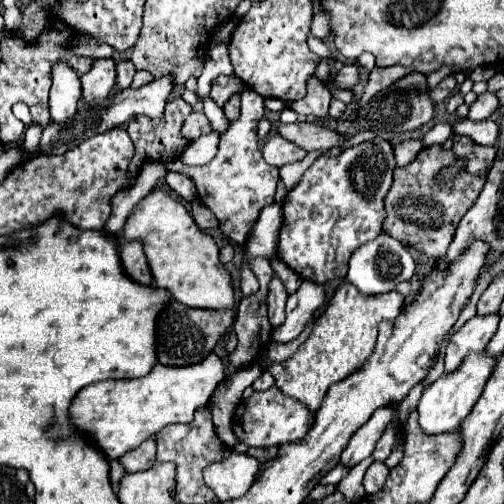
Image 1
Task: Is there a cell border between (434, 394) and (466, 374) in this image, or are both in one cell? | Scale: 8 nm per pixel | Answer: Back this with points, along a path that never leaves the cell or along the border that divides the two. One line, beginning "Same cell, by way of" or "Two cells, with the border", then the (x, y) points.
Same cell, by way of (435, 392)

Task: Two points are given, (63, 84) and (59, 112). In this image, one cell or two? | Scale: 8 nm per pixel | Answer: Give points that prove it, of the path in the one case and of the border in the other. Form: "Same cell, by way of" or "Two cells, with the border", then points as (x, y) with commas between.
Same cell, by way of (64, 98)

